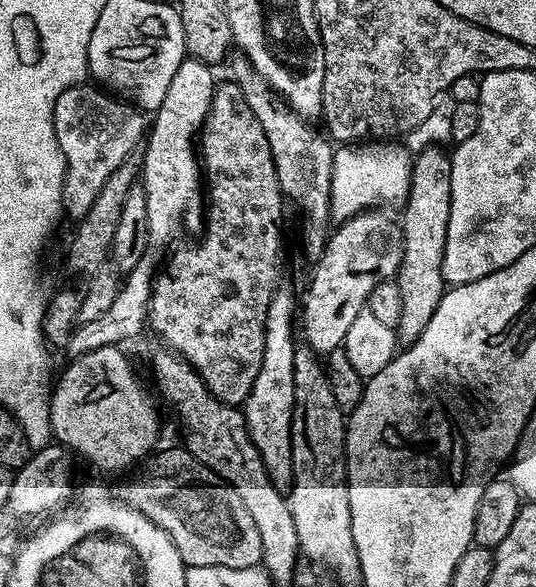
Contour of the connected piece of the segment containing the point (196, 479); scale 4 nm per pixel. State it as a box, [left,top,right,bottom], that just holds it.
[122,446,262,569]

